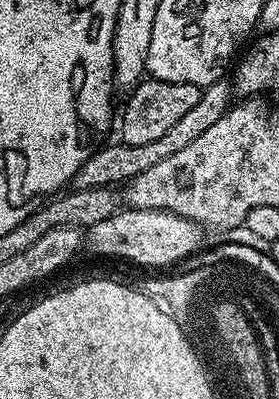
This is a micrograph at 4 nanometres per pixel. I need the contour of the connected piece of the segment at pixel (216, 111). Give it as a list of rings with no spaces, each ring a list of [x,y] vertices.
[[[222,79],[204,86],[201,91],[199,103],[195,103],[192,111],[186,111],[175,124],[168,129],[160,139],[154,139],[152,143],[142,145],[127,145],[116,143],[117,145],[102,144],[94,148],[89,154],[89,158],[79,167],[79,171],[74,175],[71,182],[73,189],[108,189],[110,187],[124,186],[133,181],[135,175],[143,175],[155,163],[160,163],[162,159],[175,155],[175,151],[180,151],[182,147],[187,147],[198,135],[203,135],[218,119],[223,119],[223,115],[230,109],[235,101],[235,90],[228,80]]]

